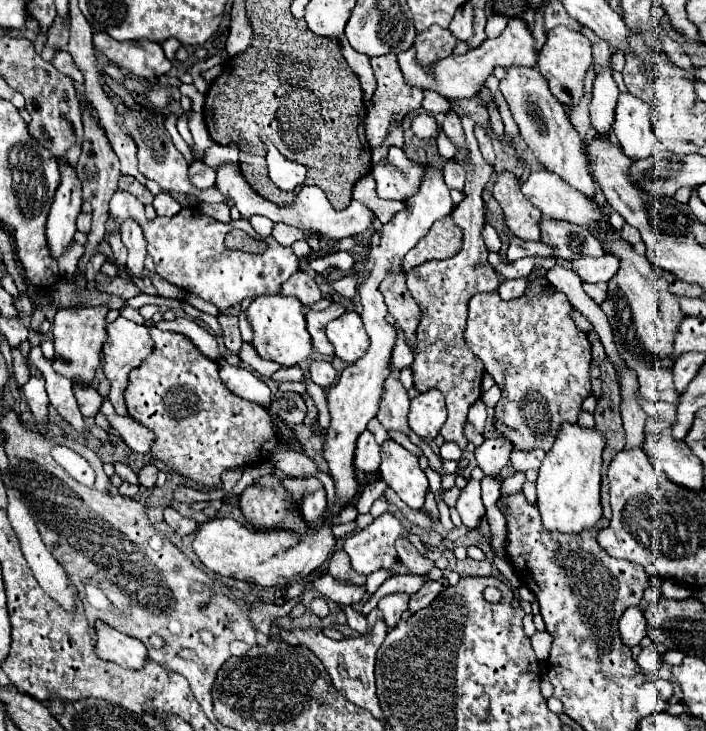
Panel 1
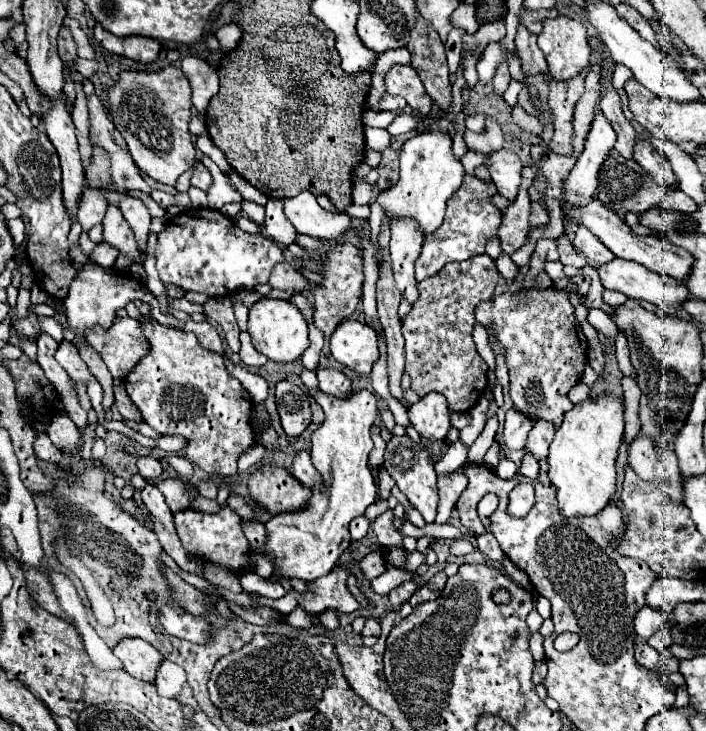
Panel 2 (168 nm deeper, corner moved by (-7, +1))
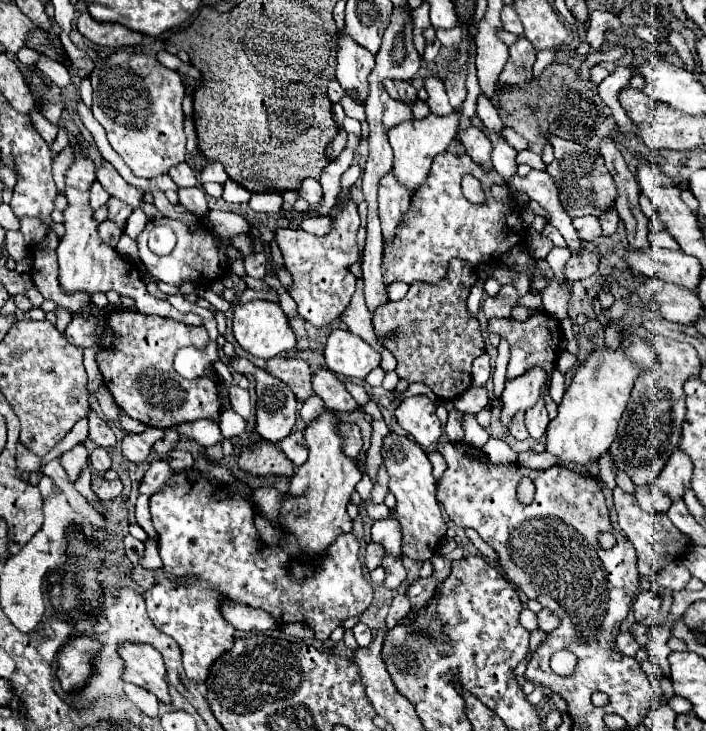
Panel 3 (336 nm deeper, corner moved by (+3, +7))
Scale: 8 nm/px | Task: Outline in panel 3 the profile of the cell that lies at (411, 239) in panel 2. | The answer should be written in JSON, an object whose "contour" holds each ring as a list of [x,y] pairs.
{"contour":[[[390,173],[380,183],[378,191],[378,205],[380,205],[380,221],[382,221],[382,233],[384,241],[392,243],[396,235],[396,227],[402,223],[404,215],[410,209],[410,191],[396,181],[396,177]]]}

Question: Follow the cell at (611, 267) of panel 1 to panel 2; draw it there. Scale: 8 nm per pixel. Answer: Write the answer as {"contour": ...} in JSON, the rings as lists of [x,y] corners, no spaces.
{"contour":[[[612,259],[610,263],[604,263],[598,267],[598,275],[602,279],[604,289],[612,289],[612,291],[620,291],[626,297],[632,299],[644,299],[650,301],[654,305],[658,305],[662,311],[670,309],[670,307],[682,307],[682,303],[686,299],[690,299],[690,293],[686,289],[684,283],[670,279],[670,277],[660,277],[658,273],[652,273],[648,269],[644,269],[642,265],[636,265],[634,261],[624,261],[624,259]]]}

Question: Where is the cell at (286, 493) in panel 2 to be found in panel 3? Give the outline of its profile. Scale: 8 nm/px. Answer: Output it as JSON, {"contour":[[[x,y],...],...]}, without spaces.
{"contour":[[[260,441],[252,447],[244,447],[238,465],[244,473],[254,475],[254,477],[270,477],[270,475],[280,475],[280,477],[292,477],[294,475],[294,465],[282,455],[282,451],[276,449],[276,445],[268,441]]]}

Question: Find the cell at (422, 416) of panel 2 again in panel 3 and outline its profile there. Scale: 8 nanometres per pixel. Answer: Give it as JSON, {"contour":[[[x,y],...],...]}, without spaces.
{"contour":[[[426,395],[406,397],[394,415],[398,425],[422,447],[430,447],[442,435],[442,425],[436,417],[436,405]]]}

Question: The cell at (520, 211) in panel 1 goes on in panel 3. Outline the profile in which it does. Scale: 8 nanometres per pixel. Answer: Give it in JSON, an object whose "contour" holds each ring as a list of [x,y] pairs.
{"contour":[[[470,127],[470,129],[466,129],[462,135],[460,135],[460,139],[462,139],[462,145],[466,147],[466,153],[486,171],[486,173],[490,173],[494,167],[492,167],[492,143],[490,143],[490,139],[480,131],[480,129],[476,129],[476,127]]]}

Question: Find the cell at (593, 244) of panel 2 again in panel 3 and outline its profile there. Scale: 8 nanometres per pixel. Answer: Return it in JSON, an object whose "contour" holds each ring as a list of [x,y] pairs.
{"contour":[[[586,215],[586,217],[574,217],[574,229],[578,231],[580,239],[582,241],[594,241],[596,237],[602,235],[602,229],[600,229],[600,223],[596,217],[592,215]]]}

